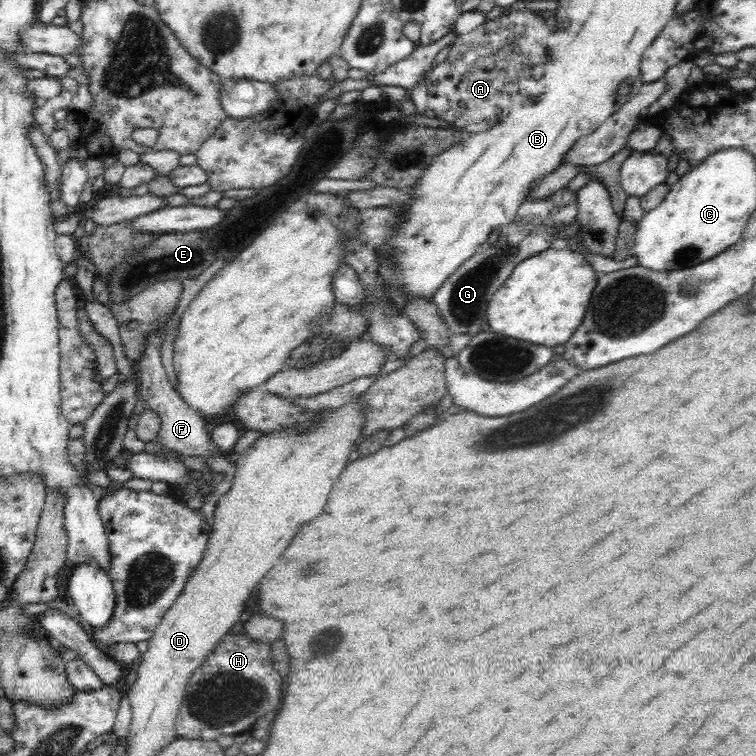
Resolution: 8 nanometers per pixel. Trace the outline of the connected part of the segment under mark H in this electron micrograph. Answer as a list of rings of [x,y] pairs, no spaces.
[[[246,633],[225,634],[188,682],[175,723],[177,738],[215,741],[220,736],[248,732],[259,718],[279,708],[283,678],[272,667],[270,643],[252,641]]]

